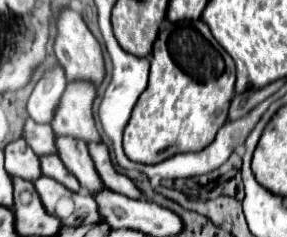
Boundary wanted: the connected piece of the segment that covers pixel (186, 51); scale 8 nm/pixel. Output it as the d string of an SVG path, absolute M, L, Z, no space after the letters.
M203 20L165 22L153 46L149 86L139 96L123 134L125 154L141 164L157 164L179 152L197 152L209 146L215 138L215 132L227 122L229 104L235 96L235 76L237 70L233 58L213 38L209 26Z

